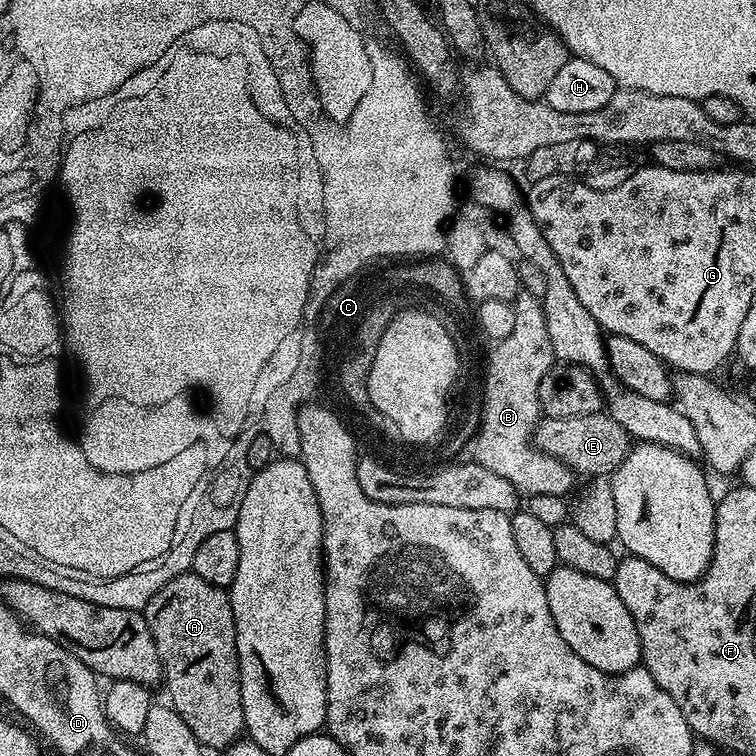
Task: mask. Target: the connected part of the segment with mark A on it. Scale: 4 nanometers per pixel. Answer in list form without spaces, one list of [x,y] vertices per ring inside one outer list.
[[[191,570],[175,576],[142,609],[150,634],[154,634],[154,646],[158,646],[158,658],[162,662],[163,687],[168,687],[170,707],[179,723],[192,731],[192,736],[208,748],[223,750],[241,739],[245,731],[240,689],[240,667],[236,653],[234,616],[225,589],[216,588],[210,582],[198,578]]]

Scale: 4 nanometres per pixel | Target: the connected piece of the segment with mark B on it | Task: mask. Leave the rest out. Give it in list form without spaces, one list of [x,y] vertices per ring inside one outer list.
[[[521,290],[512,304],[514,310],[514,326],[506,338],[495,341],[492,353],[488,356],[488,369],[484,372],[484,413],[480,416],[480,429],[472,440],[471,459],[477,464],[486,466],[486,470],[494,470],[501,478],[506,478],[510,486],[520,491],[521,497],[534,494],[554,494],[567,497],[573,491],[574,473],[558,458],[546,454],[534,443],[536,426],[542,419],[538,386],[547,372],[554,367],[554,357],[550,346],[550,334],[546,332],[546,318],[541,297]]]

